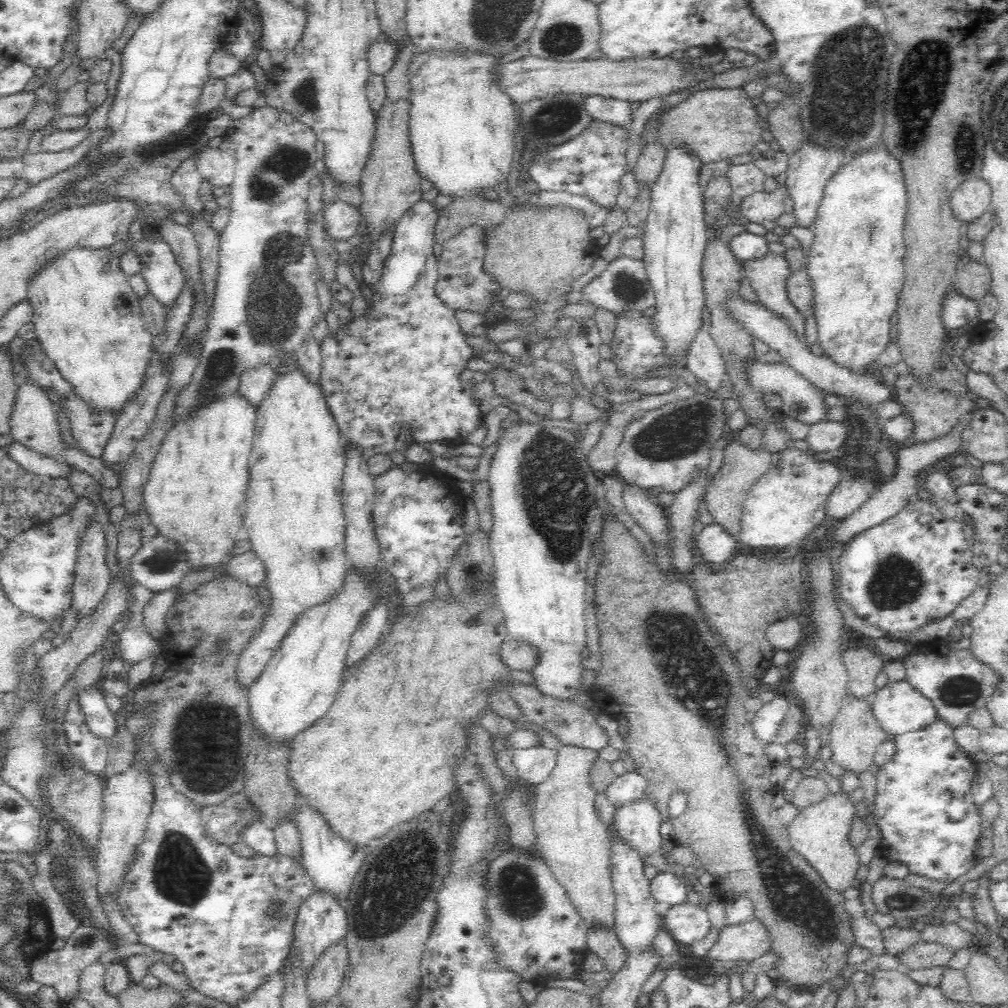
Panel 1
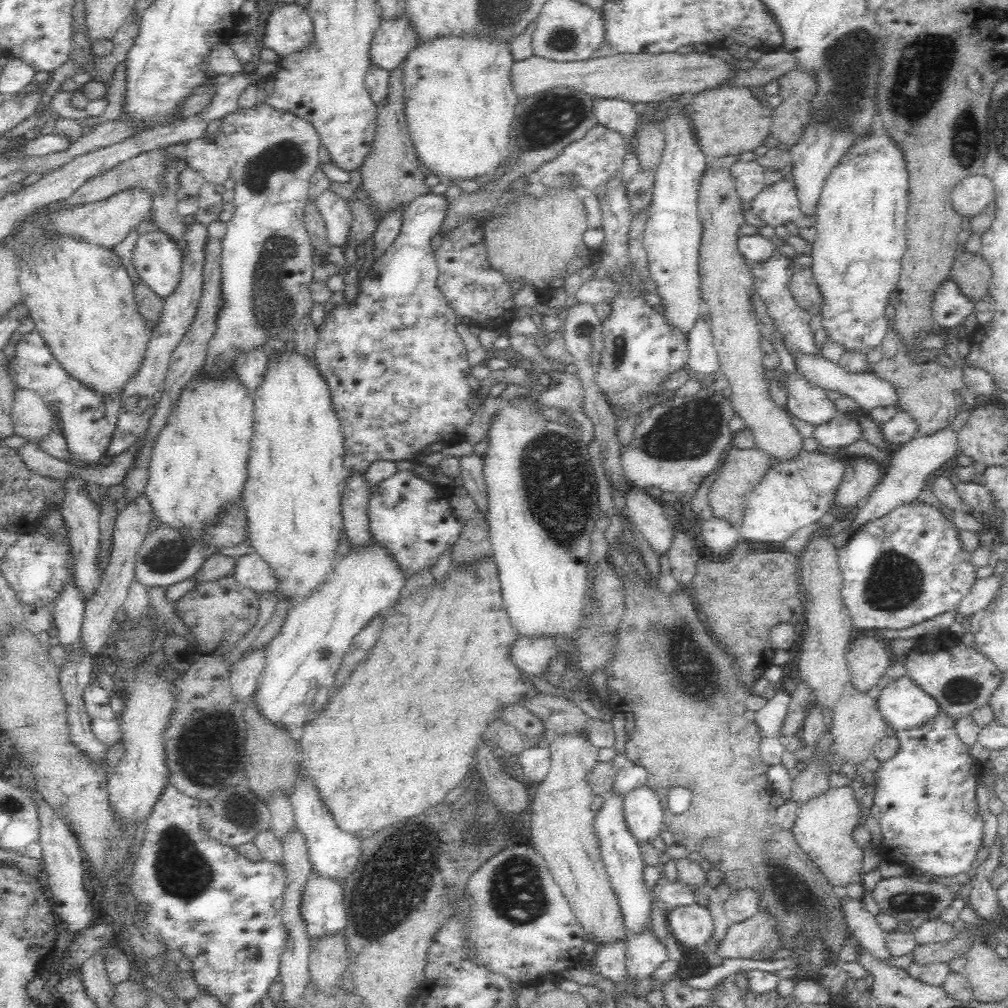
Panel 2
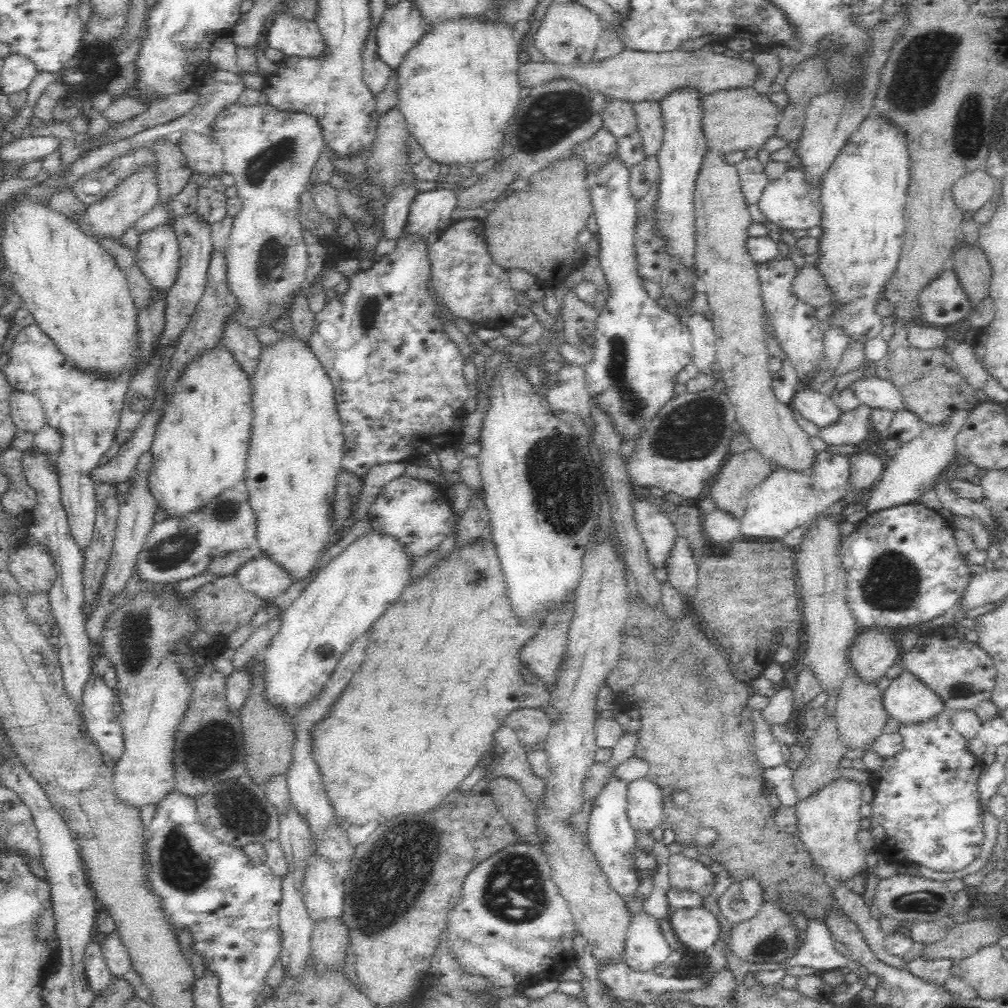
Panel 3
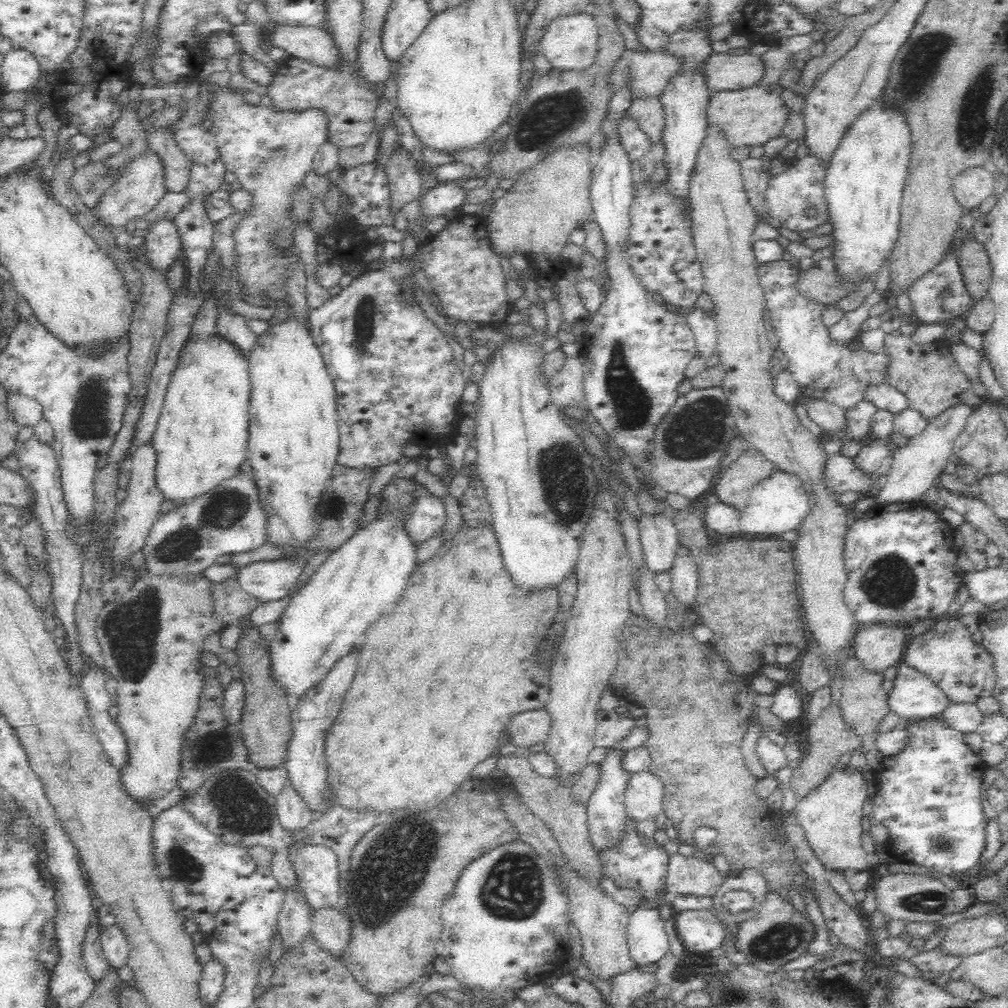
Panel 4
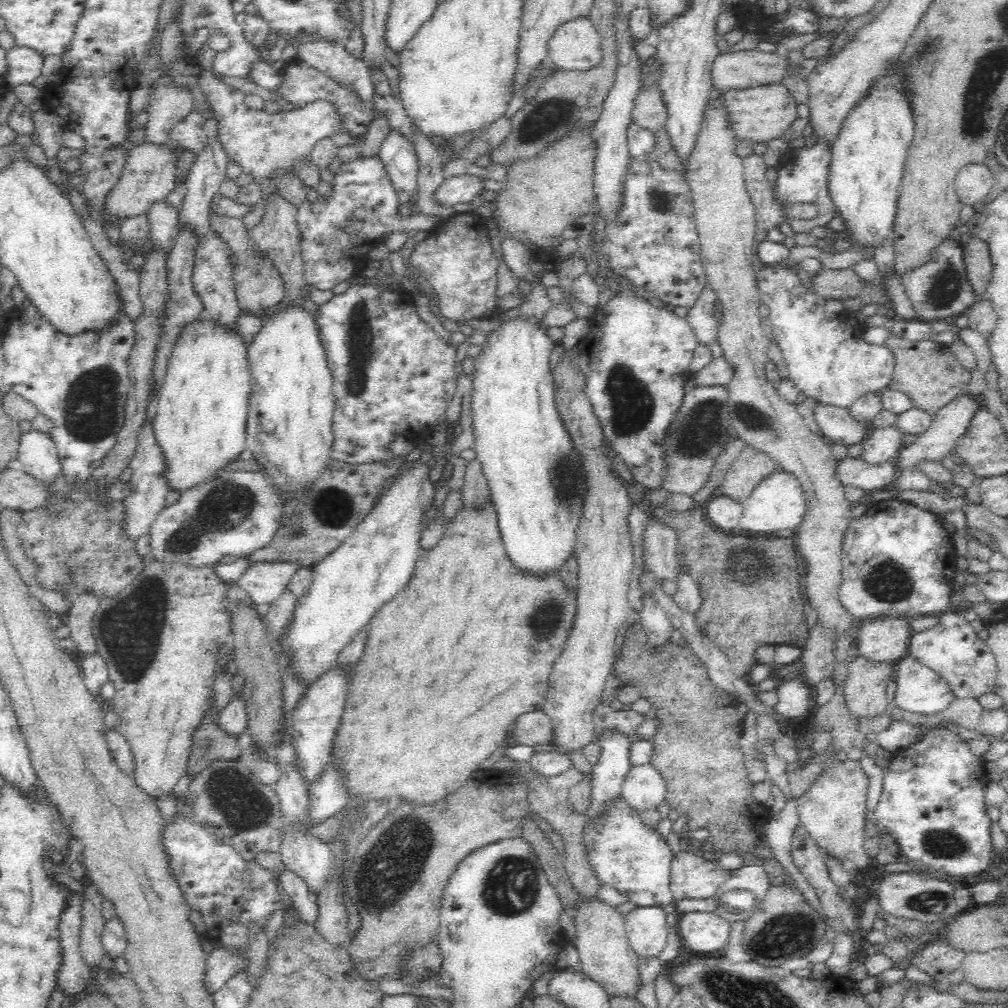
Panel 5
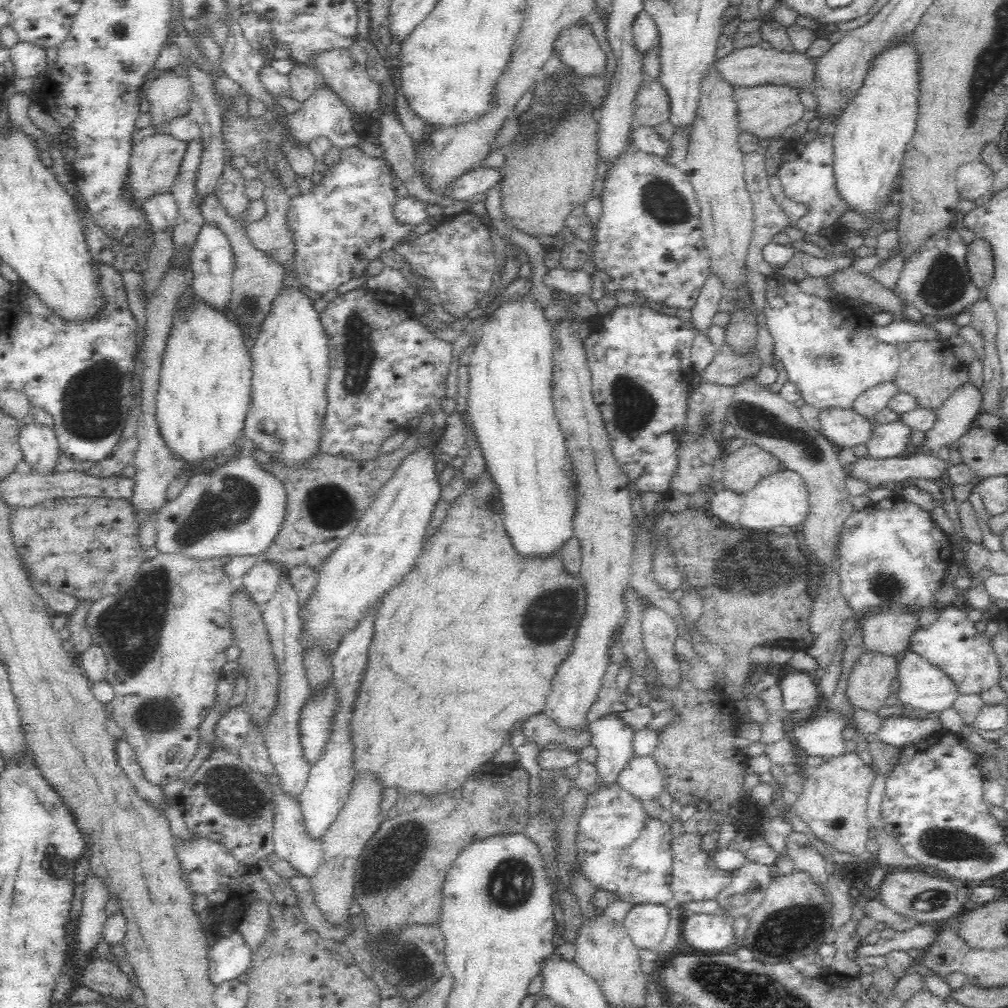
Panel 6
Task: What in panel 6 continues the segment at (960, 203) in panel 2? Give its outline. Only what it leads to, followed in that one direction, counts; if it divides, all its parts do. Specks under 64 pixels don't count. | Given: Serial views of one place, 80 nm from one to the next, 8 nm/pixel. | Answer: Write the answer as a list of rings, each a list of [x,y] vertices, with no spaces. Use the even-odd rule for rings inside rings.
[[[980,160],[958,166],[955,177],[960,200],[974,201],[991,191],[994,173],[988,164]]]

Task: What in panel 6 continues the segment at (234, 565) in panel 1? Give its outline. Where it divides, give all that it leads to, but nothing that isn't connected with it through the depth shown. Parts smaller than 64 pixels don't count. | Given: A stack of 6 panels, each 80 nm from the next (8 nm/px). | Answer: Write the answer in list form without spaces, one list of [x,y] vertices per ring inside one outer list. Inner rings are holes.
[[[260,560],[254,564],[238,583],[244,585],[254,601],[264,606],[275,594],[279,581],[280,563]]]

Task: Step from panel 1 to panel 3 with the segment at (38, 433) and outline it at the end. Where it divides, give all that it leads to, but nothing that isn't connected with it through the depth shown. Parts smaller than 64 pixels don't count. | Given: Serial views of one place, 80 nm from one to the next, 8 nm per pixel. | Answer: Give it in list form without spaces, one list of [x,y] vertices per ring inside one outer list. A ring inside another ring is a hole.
[[[13,391],[10,396],[11,418],[18,430],[35,432],[46,423],[42,402],[34,394]]]

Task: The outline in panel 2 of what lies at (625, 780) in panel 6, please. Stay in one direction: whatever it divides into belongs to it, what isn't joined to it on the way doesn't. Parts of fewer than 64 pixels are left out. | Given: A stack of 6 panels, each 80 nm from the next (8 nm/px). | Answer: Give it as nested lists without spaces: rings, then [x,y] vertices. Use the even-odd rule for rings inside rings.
[[[647,782],[625,794],[624,815],[630,832],[640,844],[651,843],[661,834],[663,808],[660,795]]]

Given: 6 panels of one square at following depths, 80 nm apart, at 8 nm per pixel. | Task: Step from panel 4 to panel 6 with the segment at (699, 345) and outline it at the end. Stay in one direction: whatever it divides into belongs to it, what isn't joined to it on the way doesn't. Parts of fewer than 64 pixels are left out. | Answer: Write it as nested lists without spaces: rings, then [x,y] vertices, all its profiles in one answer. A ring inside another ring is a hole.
[[[711,271],[703,284],[696,306],[691,310],[691,324],[698,333],[707,334],[708,328],[712,326],[712,318],[720,311],[719,302],[725,289],[722,276]]]

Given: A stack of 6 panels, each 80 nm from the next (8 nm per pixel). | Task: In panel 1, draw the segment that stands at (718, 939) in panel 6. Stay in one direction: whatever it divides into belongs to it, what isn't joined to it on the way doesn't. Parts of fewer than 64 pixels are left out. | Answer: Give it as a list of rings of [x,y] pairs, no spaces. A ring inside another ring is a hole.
[[[694,899],[671,906],[664,916],[664,926],[675,941],[690,945],[704,940],[712,928],[712,923],[705,906]]]

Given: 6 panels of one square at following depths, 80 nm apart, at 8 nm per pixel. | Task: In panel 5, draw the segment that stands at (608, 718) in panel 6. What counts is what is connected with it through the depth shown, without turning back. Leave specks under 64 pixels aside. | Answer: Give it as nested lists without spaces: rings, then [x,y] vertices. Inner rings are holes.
[[[618,727],[594,731],[592,741],[600,747],[601,753],[591,770],[591,800],[585,814],[588,818],[596,818],[602,803],[620,795],[622,779],[631,765],[631,735],[618,730]]]

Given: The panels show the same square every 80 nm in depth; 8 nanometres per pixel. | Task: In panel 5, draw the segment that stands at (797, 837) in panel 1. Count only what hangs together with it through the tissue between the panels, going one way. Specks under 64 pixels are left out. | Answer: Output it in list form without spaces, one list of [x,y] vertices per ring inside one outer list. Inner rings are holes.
[[[847,757],[822,769],[806,792],[795,799],[799,825],[811,835],[818,848],[835,859],[850,859],[860,870],[871,861],[865,852],[867,792],[868,774],[858,760]]]

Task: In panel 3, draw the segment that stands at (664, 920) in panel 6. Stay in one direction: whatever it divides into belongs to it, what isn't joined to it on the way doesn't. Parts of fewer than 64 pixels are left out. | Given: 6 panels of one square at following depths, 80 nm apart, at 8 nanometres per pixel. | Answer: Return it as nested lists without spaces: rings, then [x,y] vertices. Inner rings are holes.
[[[644,911],[631,913],[627,930],[625,964],[634,971],[651,972],[666,961],[670,946],[660,930],[660,921]]]

